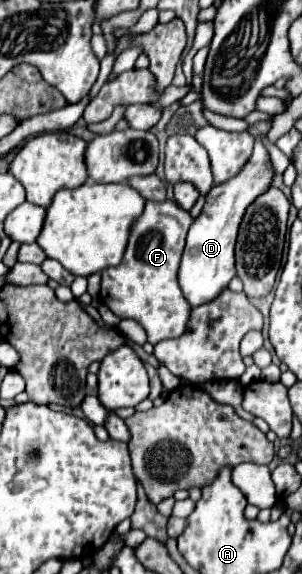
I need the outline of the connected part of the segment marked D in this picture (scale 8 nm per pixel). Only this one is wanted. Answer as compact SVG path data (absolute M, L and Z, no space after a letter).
M270 121L266 123L256 123L250 125L250 133L256 137L256 145L254 145L254 153L248 159L248 163L240 169L238 175L234 175L232 179L228 179L226 183L214 185L210 189L210 193L206 195L206 203L204 203L204 211L202 215L192 223L190 231L188 231L188 239L186 239L186 249L182 255L182 265L178 271L178 281L180 287L184 291L184 297L188 299L188 303L202 305L208 303L212 299L218 297L218 293L230 283L230 279L234 277L234 245L236 245L236 237L238 237L238 227L242 223L244 211L260 197L264 195L264 191L268 191L268 187L272 187L274 181L274 167L270 161L268 151L262 145L262 135L268 133L270 129Z

